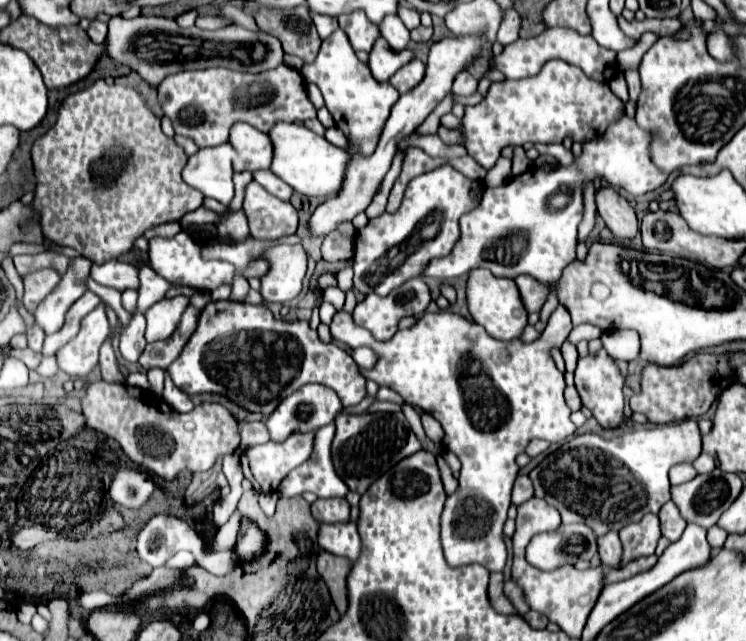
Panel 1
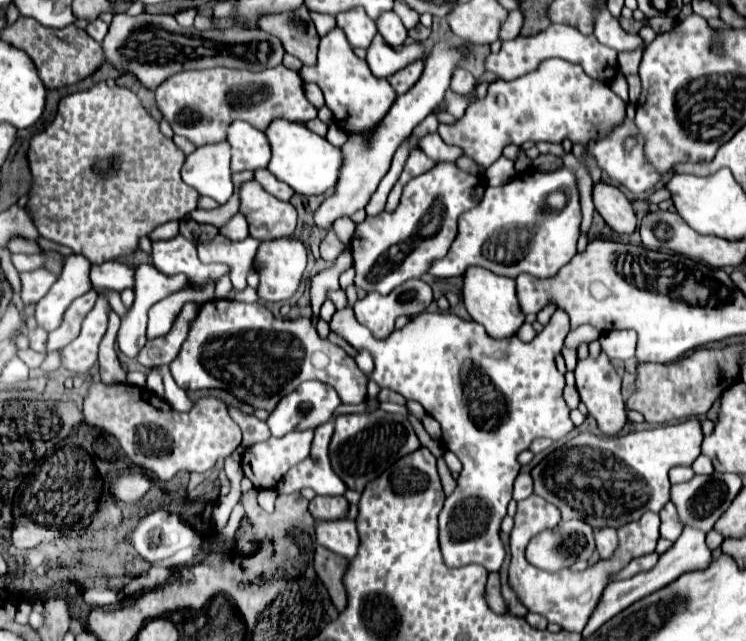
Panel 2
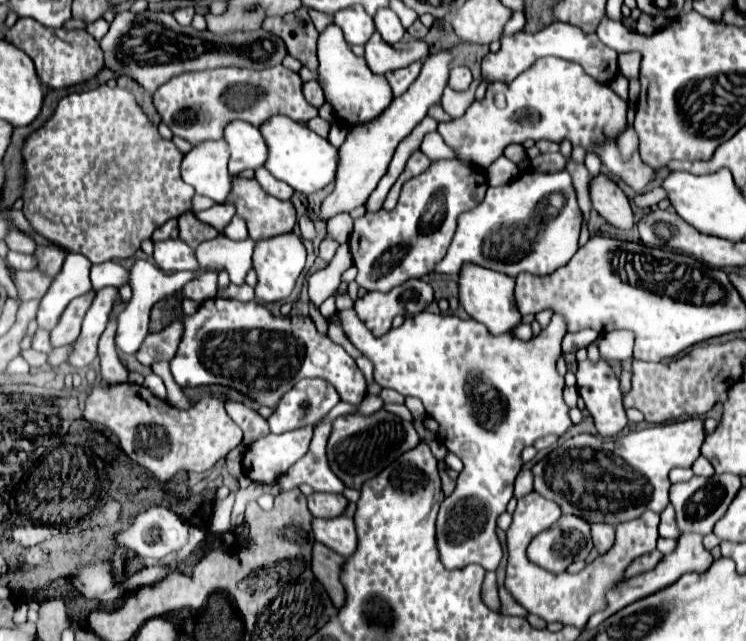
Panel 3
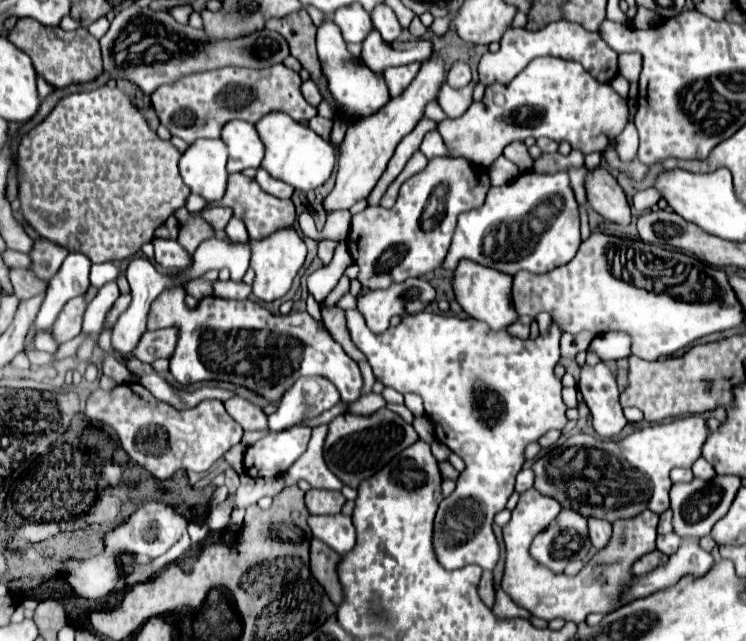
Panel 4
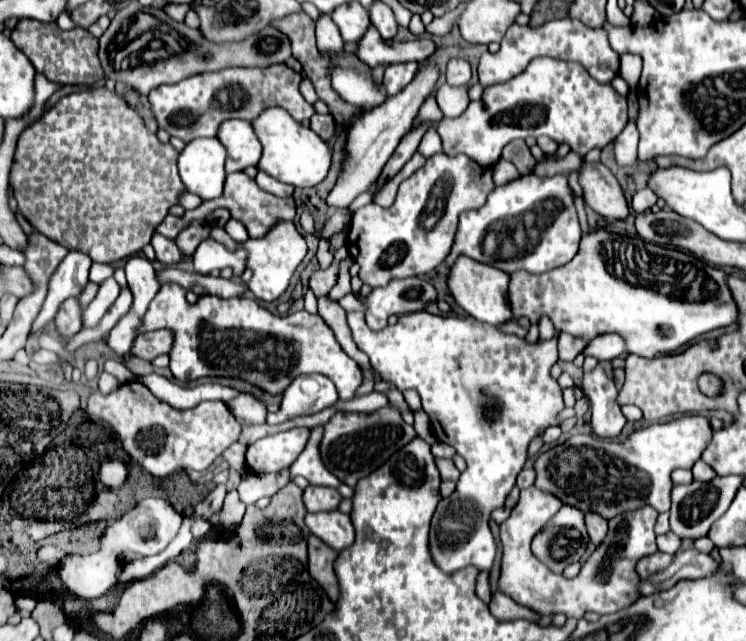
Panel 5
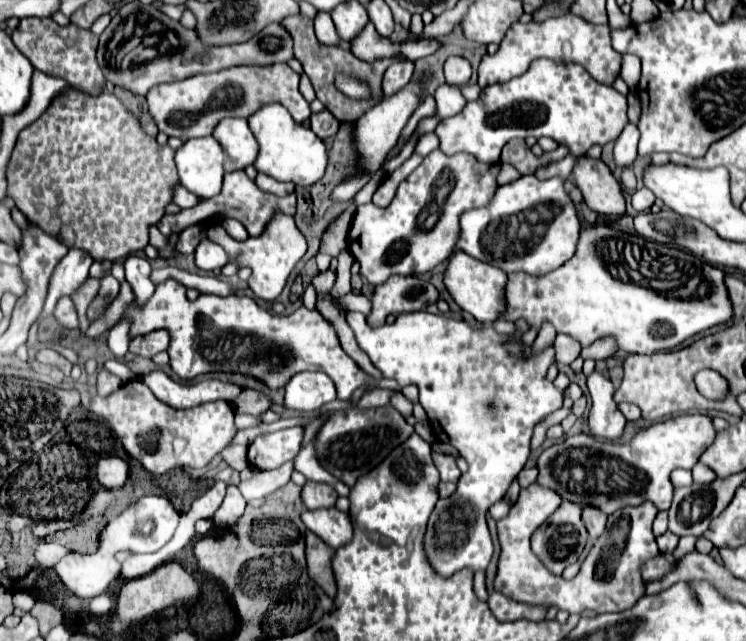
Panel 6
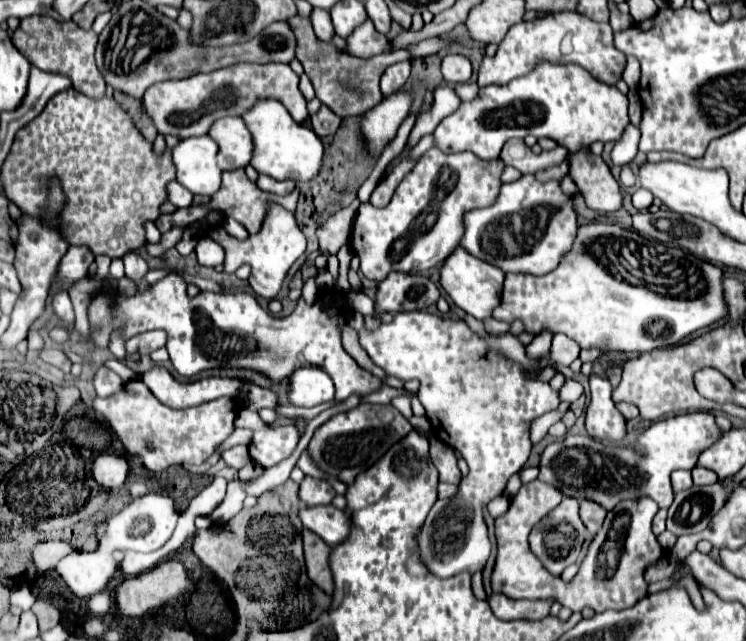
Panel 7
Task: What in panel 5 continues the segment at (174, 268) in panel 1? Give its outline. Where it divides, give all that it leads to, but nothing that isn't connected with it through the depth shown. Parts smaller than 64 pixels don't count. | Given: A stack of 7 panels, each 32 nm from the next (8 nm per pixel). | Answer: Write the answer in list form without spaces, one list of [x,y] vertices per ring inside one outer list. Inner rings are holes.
[[[154,232],[150,244],[154,246],[156,258],[158,258],[162,264],[174,264],[174,262],[180,262],[180,260],[182,260],[182,252],[178,250],[178,246],[176,246],[174,240],[170,240],[170,238]]]

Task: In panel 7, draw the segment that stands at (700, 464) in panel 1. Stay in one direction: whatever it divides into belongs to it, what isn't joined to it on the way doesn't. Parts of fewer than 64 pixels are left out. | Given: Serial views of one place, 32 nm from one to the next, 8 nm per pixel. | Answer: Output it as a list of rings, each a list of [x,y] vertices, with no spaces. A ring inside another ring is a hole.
[[[696,466],[696,468],[692,470],[692,478],[694,478],[694,484],[698,484],[698,486],[716,484],[716,480],[718,480],[718,476],[716,476],[712,470],[702,468],[702,466]]]

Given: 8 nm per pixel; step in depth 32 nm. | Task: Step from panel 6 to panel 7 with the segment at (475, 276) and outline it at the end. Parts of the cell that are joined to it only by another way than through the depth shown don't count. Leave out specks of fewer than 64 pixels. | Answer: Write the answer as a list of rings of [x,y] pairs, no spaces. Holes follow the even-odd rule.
[[[456,248],[448,260],[444,260],[440,268],[440,284],[452,298],[452,302],[462,308],[466,314],[474,316],[476,320],[490,318],[492,308],[500,304],[500,292],[502,292],[502,282],[504,282],[504,272],[488,262],[476,260],[476,256],[468,254],[462,248]]]

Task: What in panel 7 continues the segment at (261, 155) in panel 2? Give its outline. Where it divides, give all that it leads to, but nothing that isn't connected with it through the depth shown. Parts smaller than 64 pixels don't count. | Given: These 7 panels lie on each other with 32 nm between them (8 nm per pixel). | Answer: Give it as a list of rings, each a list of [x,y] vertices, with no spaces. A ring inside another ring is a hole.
[[[240,118],[216,120],[208,130],[208,136],[218,144],[222,156],[222,170],[234,170],[248,166],[252,158],[252,136]]]

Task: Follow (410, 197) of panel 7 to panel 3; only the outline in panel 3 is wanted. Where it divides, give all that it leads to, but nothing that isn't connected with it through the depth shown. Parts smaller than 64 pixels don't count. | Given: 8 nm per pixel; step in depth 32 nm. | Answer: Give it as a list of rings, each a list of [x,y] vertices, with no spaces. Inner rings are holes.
[[[458,158],[434,160],[422,174],[410,178],[402,186],[402,192],[394,210],[376,210],[376,212],[366,210],[364,216],[354,220],[354,230],[348,240],[354,264],[358,266],[356,282],[360,284],[360,288],[388,292],[390,288],[410,278],[422,278],[424,274],[432,272],[432,268],[446,256],[448,244],[452,242],[452,236],[456,230],[456,218],[462,212],[476,208],[476,204],[484,200],[486,190],[488,190],[488,178],[482,168],[470,168]]]

